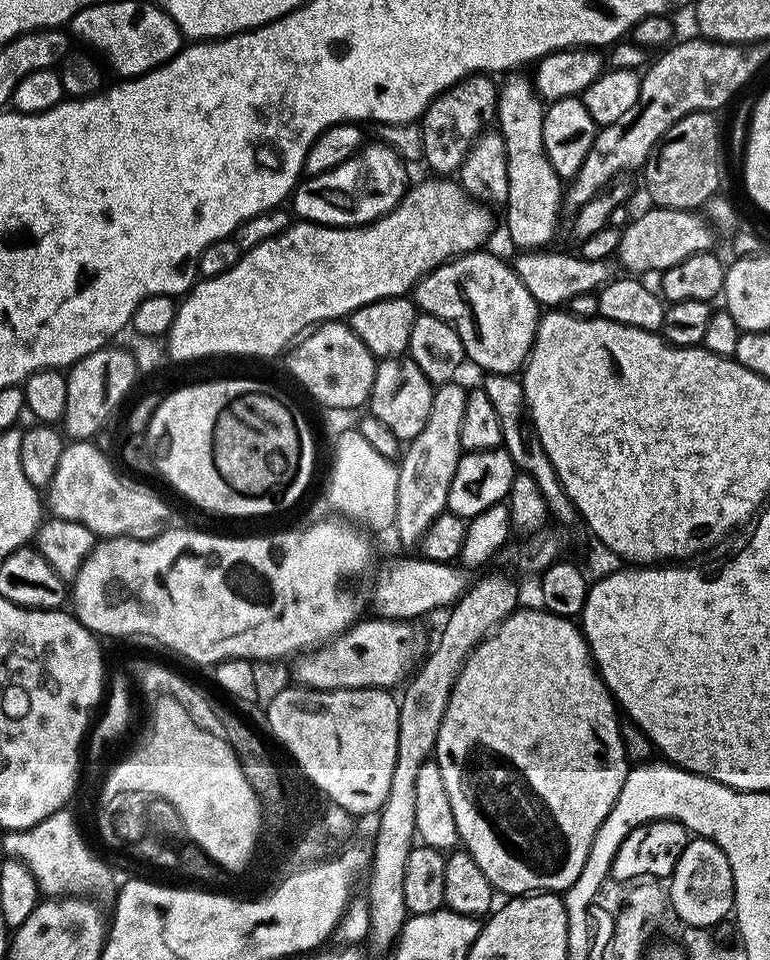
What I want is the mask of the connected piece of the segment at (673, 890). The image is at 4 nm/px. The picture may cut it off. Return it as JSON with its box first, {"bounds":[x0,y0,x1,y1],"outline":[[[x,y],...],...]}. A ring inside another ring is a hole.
{"bounds":[666,837,736,929],"outline":[[[704,837],[689,839],[669,878],[670,888],[666,898],[670,910],[683,921],[682,924],[711,929],[735,909],[736,891],[734,890],[733,868],[721,848],[712,840]]]}

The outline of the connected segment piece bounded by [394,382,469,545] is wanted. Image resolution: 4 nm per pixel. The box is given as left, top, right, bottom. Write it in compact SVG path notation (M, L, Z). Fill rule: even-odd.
M460 382L439 385L433 391L430 414L426 418L426 426L422 426L422 434L407 441L406 451L399 457L394 528L400 531L400 540L404 544L415 545L426 529L447 509L454 470L458 470L462 455L462 414L466 414L468 394L469 389L463 388Z

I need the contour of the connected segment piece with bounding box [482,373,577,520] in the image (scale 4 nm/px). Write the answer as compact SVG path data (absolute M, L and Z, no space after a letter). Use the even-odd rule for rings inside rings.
M506 373L488 374L483 379L485 380L482 381L482 387L486 398L490 398L490 406L494 406L494 414L498 414L504 451L510 454L510 458L519 471L530 474L530 478L534 478L534 482L538 482L538 488L542 490L542 498L546 498L549 517L556 519L557 516L560 520L568 520L571 516L575 517L577 515L576 508L566 494L566 490L554 470L554 462L550 462L542 442L538 438L536 427L532 425L528 415L528 405L524 402L523 383L515 375Z

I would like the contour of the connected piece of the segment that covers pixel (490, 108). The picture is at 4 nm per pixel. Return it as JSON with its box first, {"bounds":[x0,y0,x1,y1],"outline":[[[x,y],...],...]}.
{"bounds":[418,74,498,178],"outline":[[[488,74],[468,76],[432,100],[424,112],[418,124],[420,144],[424,147],[425,162],[436,171],[433,173],[437,177],[448,178],[459,173],[476,137],[495,121],[498,84],[492,80],[495,79]]]}

